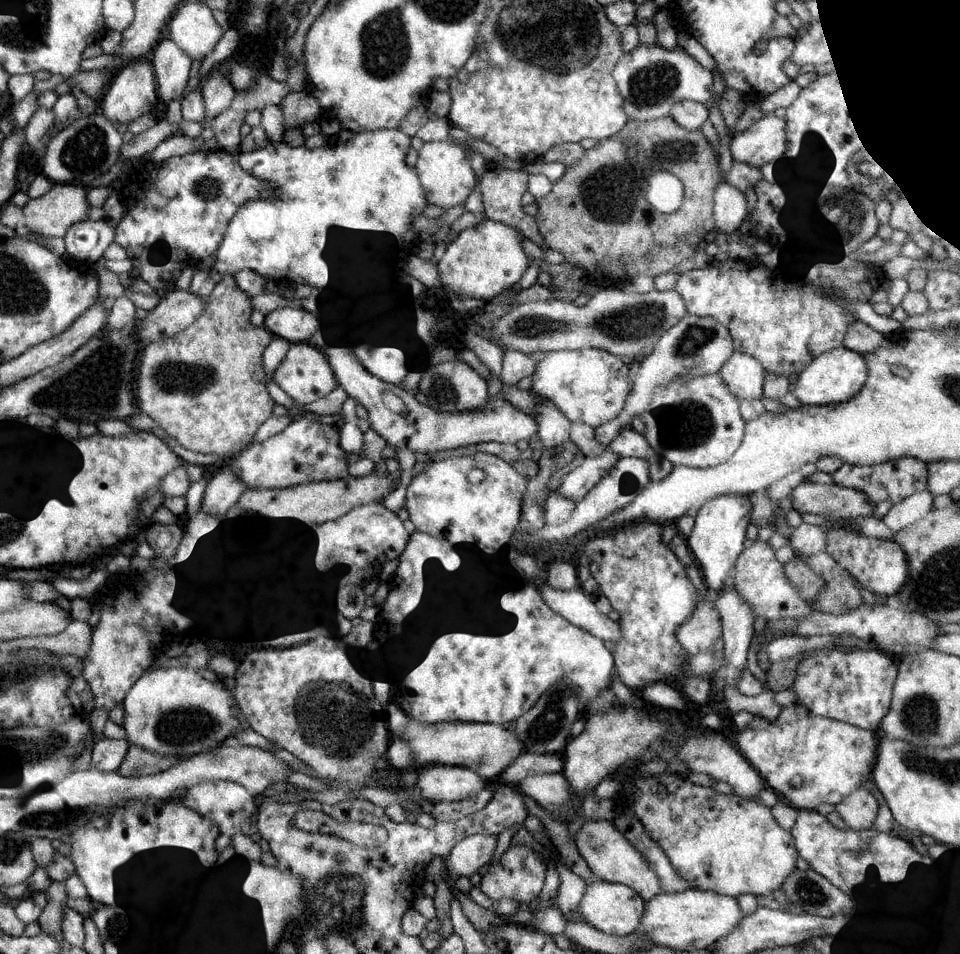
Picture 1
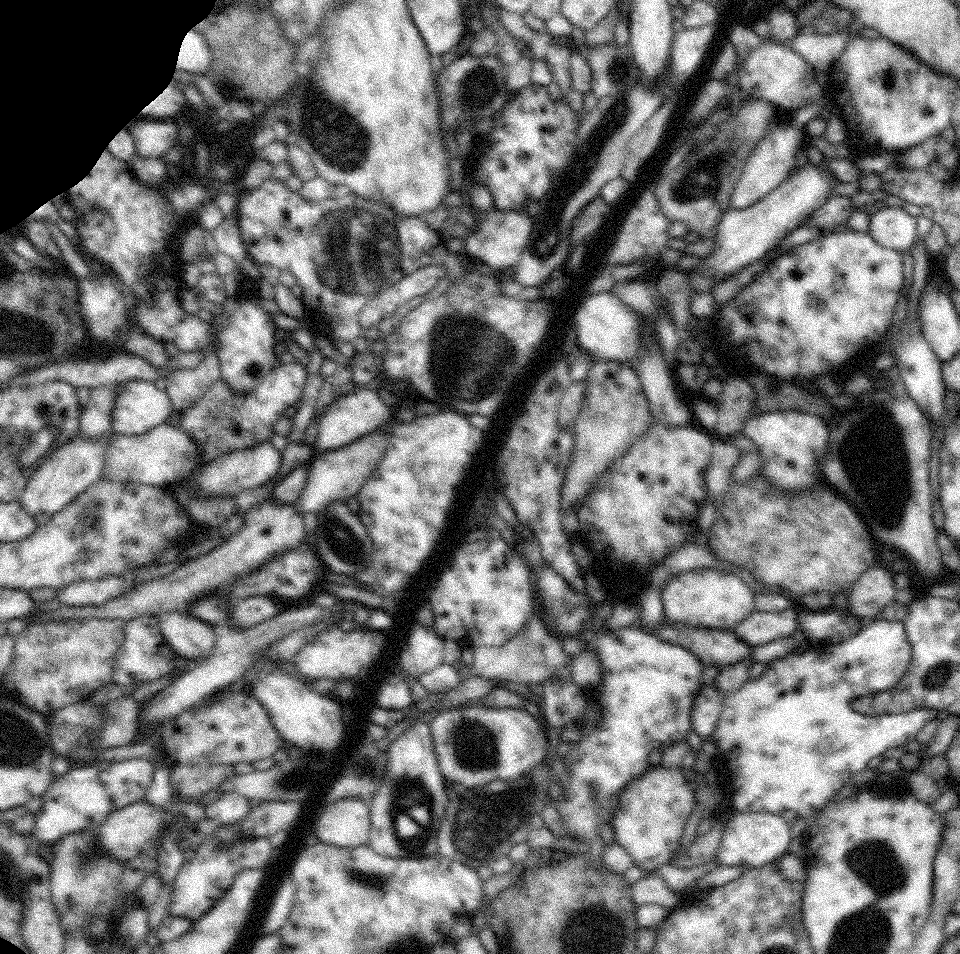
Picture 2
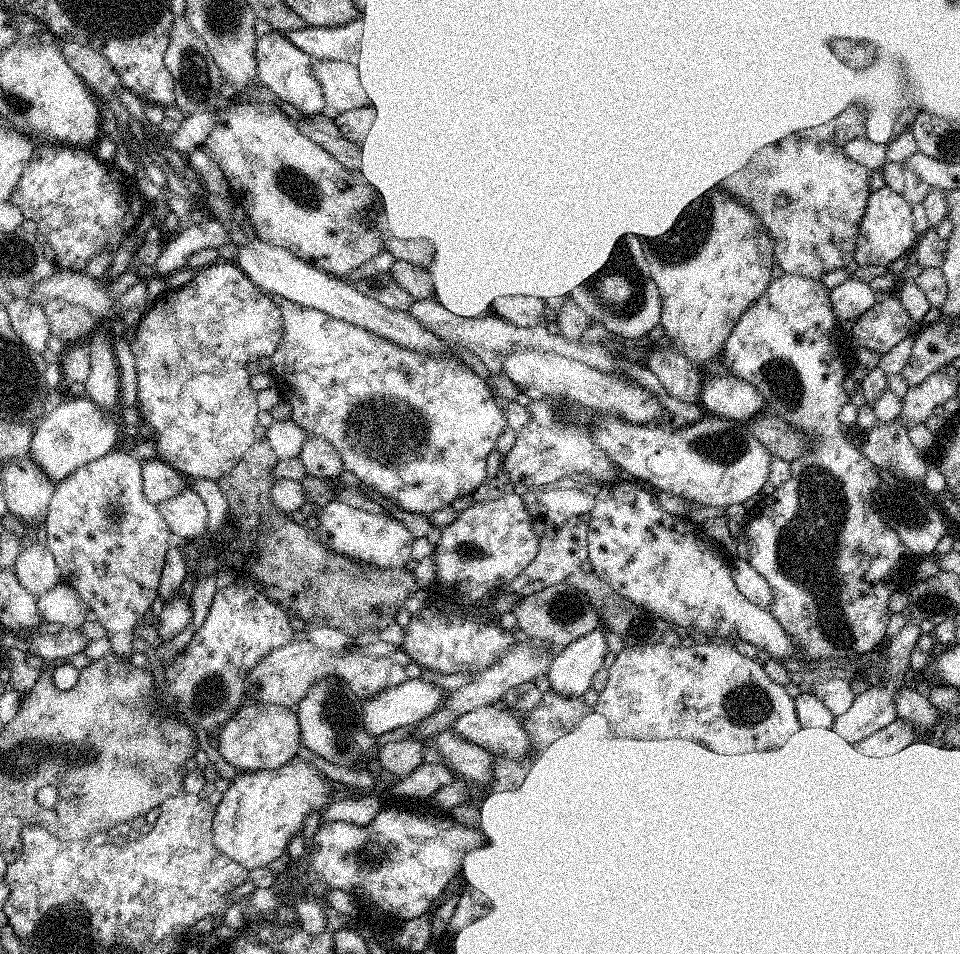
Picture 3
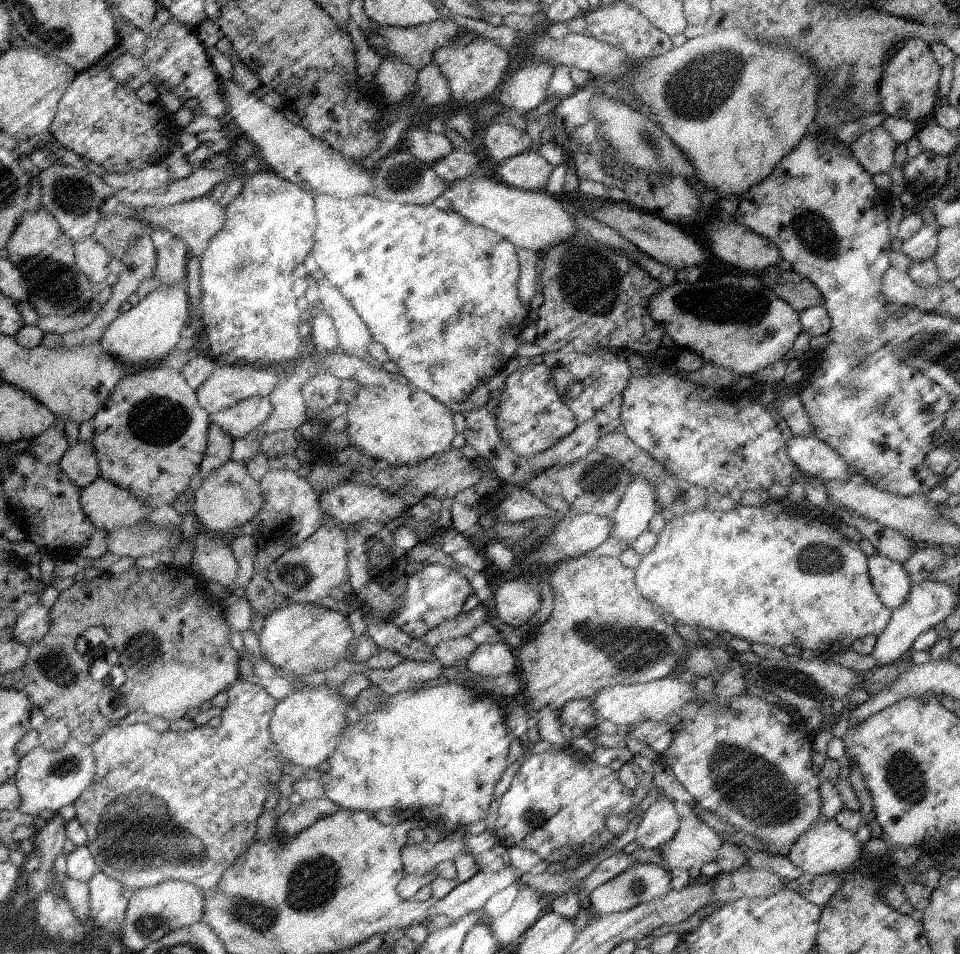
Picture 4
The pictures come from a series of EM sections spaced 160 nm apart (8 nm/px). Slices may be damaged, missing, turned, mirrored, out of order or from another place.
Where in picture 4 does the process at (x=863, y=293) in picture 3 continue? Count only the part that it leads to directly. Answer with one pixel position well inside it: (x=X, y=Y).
(x=875, y=149)

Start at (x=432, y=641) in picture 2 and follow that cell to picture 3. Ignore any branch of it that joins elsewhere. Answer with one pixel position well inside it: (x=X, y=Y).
(x=187, y=517)

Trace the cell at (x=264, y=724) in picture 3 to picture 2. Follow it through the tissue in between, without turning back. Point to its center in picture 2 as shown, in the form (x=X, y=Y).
(x=649, y=822)

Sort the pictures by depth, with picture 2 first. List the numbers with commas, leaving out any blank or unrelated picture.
2, 1, 4, 3

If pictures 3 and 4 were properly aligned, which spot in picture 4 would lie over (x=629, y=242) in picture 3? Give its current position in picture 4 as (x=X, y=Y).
(x=650, y=113)

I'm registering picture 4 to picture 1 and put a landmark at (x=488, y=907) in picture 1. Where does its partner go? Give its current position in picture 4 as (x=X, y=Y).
(x=510, y=40)

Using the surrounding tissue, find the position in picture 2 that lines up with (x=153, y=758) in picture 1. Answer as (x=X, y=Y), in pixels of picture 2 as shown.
(x=587, y=211)

